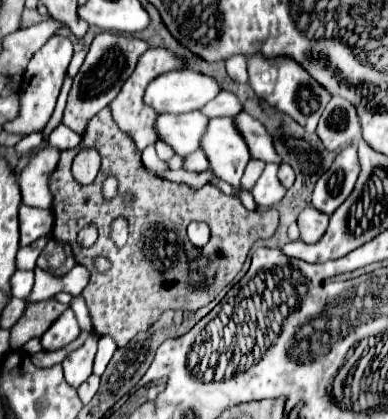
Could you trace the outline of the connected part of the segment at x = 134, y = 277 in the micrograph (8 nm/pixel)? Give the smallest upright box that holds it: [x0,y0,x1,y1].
[49,107,279,337]

